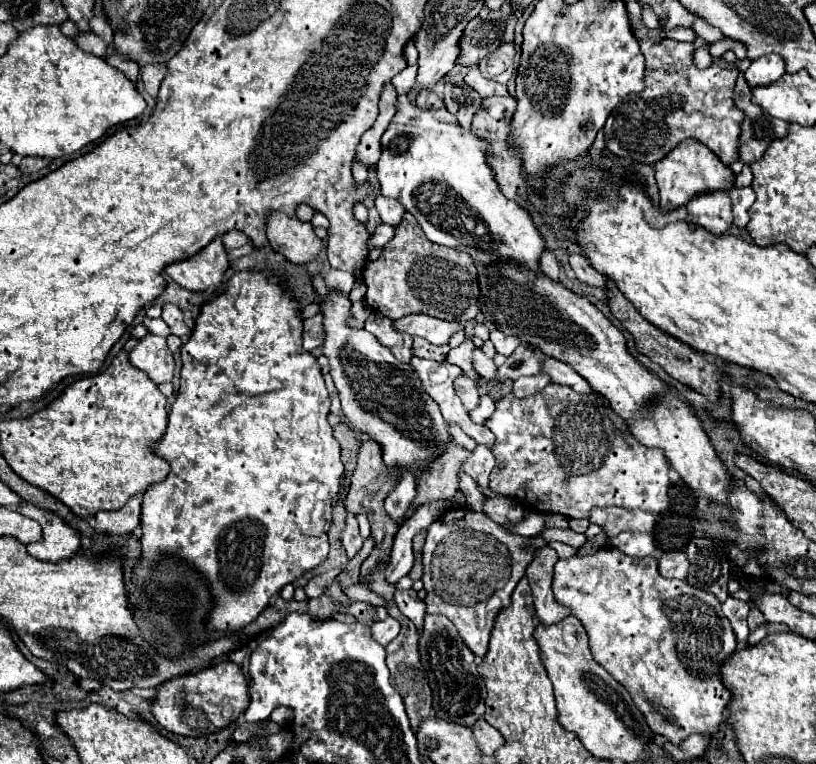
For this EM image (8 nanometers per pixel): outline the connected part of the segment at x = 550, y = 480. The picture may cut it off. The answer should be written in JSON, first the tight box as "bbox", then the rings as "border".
{"bbox":[484,383,670,519],"border":[[[550,383],[534,397],[518,399],[514,395],[506,395],[496,403],[494,415],[484,425],[496,435],[494,455],[498,465],[492,471],[490,489],[500,495],[514,497],[520,505],[524,505],[526,497],[526,503],[532,509],[562,513],[570,519],[588,519],[592,507],[642,509],[658,515],[670,505],[670,463],[662,449],[650,449],[638,443],[632,435],[620,433],[596,395],[580,395],[570,387]]]}

